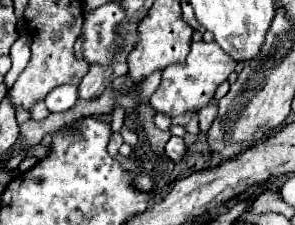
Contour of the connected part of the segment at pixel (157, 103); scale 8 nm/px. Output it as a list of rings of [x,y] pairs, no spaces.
[[[193,42],[183,64],[169,64],[163,70],[161,84],[151,96],[151,106],[156,112],[166,113],[171,118],[187,111],[199,111],[201,106],[207,106],[213,100],[217,86],[229,78],[235,66],[237,62],[227,52],[223,52],[217,42]]]

